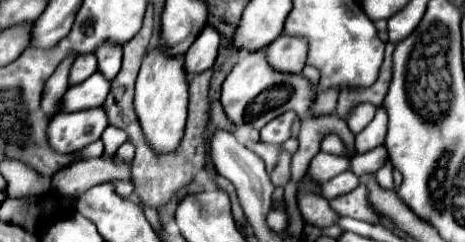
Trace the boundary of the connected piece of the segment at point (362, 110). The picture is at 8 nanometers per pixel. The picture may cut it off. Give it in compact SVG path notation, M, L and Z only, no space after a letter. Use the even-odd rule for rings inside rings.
M367 103L357 105L357 109L351 109L351 113L349 113L349 117L347 117L349 129L351 129L355 135L361 133L361 131L373 121L375 111L377 111L377 107L375 107L375 105L367 105Z

